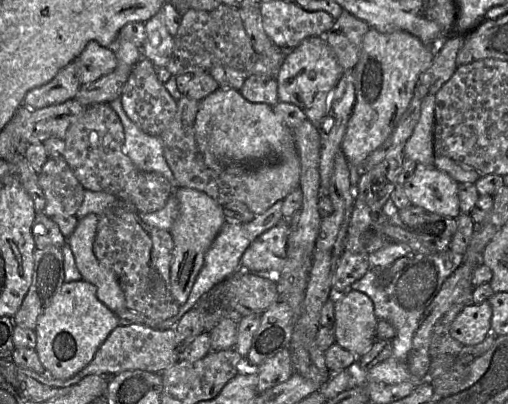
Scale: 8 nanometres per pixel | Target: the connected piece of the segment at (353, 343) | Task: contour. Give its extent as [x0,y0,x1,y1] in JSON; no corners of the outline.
[335,289,377,358]

